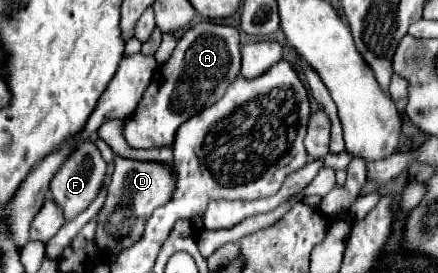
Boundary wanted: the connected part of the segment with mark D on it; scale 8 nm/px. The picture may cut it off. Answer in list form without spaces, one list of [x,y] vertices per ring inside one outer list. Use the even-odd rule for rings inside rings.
[[[114,157],[114,173],[108,183],[108,197],[98,215],[96,243],[104,253],[116,255],[130,247],[142,237],[145,224],[158,207],[172,199],[176,189],[176,173],[170,165],[158,161],[134,161],[124,157]]]

